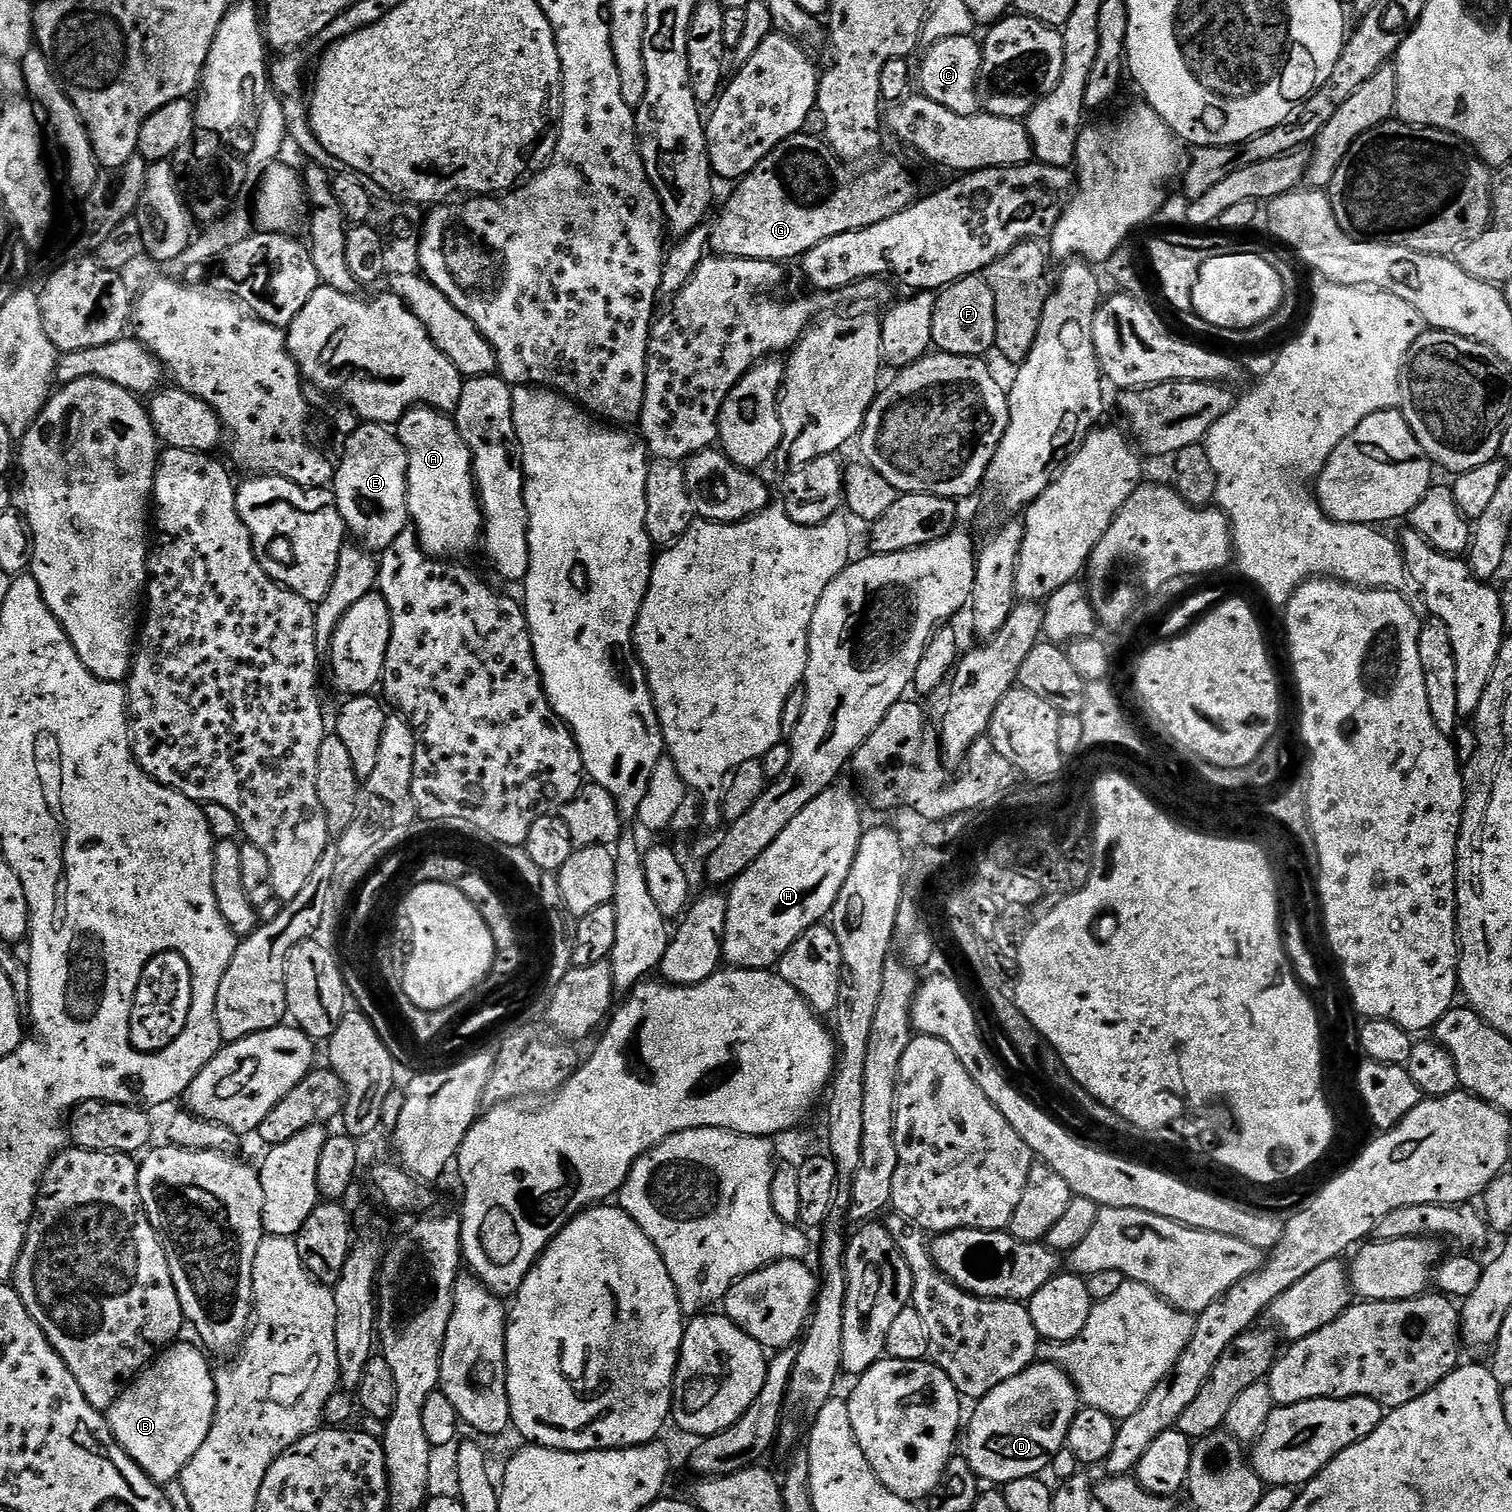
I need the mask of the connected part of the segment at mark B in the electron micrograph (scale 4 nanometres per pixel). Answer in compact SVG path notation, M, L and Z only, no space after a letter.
M180 1343L165 1348L125 1387L106 1413L116 1443L161 1486L168 1486L171 1480L173 1483L190 1458L198 1454L216 1413L216 1378L213 1365L208 1365L209 1357L195 1343Z

